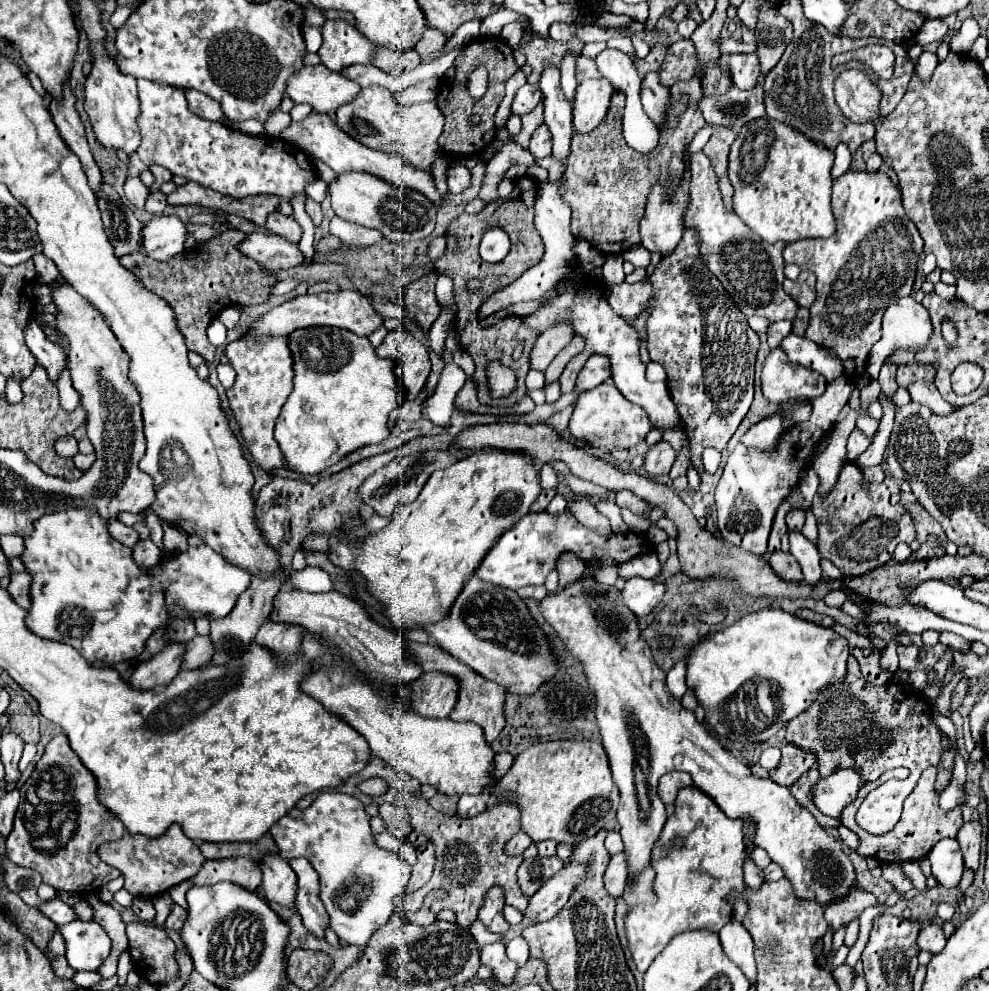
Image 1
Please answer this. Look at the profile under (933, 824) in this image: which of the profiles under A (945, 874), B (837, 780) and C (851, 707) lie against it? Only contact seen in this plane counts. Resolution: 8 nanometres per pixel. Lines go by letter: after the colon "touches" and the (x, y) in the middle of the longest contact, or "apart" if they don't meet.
A: touches (938, 841)
B: touches (852, 800)
C: touches (888, 770)

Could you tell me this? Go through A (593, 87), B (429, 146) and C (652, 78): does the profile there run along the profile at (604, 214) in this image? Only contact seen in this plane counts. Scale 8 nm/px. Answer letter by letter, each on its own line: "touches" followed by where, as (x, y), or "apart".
A: touches (602, 120)
B: apart
C: touches (663, 114)

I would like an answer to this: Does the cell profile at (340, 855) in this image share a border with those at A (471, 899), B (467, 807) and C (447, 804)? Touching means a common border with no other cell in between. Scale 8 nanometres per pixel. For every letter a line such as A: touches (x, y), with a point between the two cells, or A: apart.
A: touches (353, 796)
B: apart
C: apart

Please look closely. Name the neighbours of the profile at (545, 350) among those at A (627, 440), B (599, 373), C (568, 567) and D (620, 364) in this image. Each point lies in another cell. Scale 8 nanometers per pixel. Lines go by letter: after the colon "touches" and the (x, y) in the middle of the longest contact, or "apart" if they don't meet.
A: apart
B: apart
C: apart
D: touches (561, 320)

